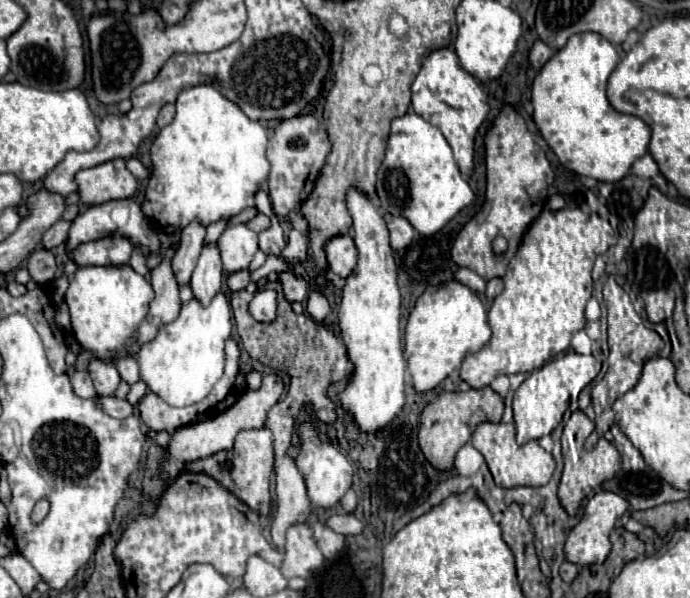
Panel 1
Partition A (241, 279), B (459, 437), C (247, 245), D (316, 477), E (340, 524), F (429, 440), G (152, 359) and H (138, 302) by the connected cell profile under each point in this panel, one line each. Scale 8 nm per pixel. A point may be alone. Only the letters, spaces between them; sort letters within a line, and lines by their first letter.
A
B F
C
D
E
G
H

